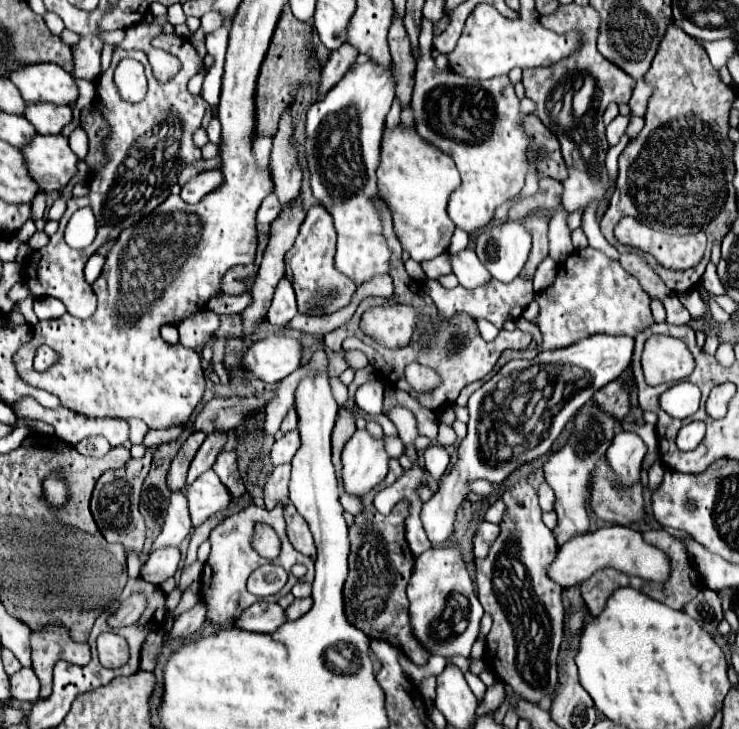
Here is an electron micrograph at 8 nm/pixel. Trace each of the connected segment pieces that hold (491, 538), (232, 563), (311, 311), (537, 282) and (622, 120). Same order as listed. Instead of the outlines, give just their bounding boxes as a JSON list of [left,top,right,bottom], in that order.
[[473,522,499,558],[200,504,313,626],[285,204,357,316],[533,256,558,293],[607,116,631,146]]

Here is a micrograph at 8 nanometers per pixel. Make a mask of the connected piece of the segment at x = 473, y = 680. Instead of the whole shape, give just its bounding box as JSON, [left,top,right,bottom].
[464,672,485,700]

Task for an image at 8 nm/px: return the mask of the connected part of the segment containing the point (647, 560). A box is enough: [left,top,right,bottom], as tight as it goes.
[547,526,671,588]

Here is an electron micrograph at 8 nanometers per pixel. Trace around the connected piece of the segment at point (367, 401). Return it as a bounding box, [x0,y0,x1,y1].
[355,380,383,414]

